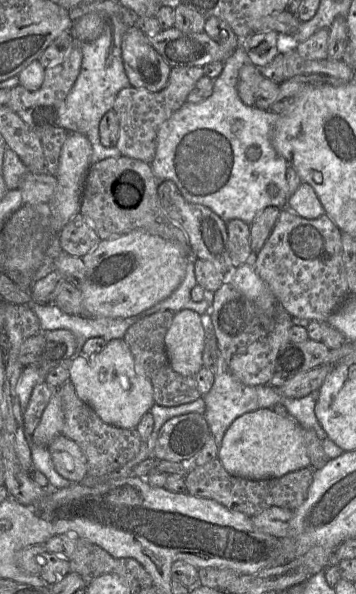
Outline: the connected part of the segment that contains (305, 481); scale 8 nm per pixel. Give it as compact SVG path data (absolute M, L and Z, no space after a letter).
M217 456L216 459L202 466L191 464L184 479L188 494L215 500L230 510L252 517L272 506L292 511L297 509L307 497L313 481L313 470L310 467L305 467L278 478L252 480L228 473Z

